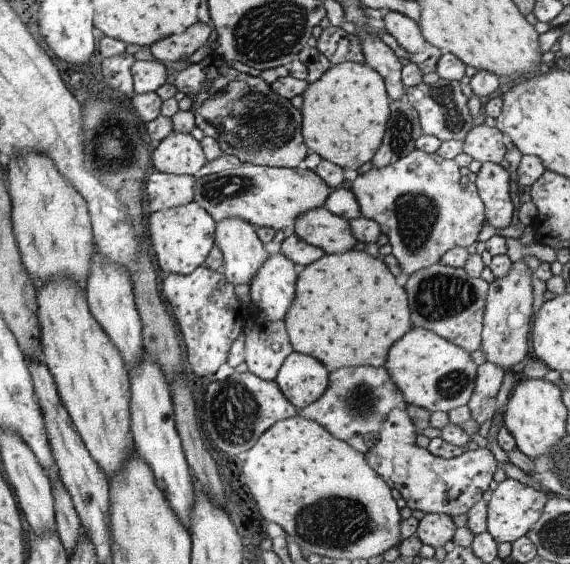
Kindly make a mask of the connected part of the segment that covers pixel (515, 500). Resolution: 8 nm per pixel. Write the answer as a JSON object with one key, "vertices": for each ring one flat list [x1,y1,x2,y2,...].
{"vertices":[[506,478,494,489,487,503,487,531,497,543,502,541,512,543,519,537,526,536,528,530,540,519,549,496,546,491,536,490,518,480]]}

